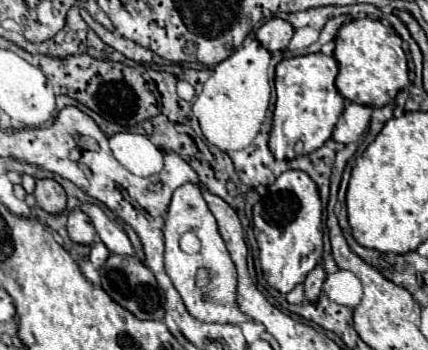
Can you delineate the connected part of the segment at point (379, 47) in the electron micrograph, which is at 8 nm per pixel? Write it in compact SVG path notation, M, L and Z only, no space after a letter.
M353 19L345 23L335 37L335 59L339 63L339 75L335 87L339 93L361 105L383 107L395 99L395 95L409 83L407 53L403 51L403 39L399 33L385 25L381 19Z

